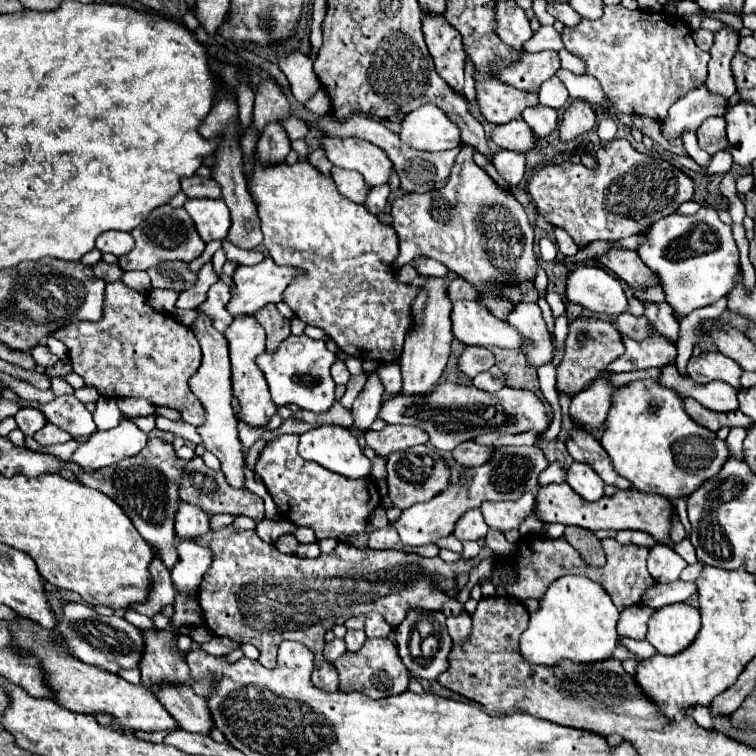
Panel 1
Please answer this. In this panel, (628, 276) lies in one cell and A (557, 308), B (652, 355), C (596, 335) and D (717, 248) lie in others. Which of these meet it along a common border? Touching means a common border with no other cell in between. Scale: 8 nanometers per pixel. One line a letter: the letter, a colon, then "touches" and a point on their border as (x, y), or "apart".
A: apart
B: apart
C: apart
D: touches (648, 267)

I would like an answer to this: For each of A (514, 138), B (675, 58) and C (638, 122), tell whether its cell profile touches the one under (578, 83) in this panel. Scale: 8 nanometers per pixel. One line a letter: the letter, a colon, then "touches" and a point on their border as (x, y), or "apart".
A: apart
B: touches (600, 88)
C: apart

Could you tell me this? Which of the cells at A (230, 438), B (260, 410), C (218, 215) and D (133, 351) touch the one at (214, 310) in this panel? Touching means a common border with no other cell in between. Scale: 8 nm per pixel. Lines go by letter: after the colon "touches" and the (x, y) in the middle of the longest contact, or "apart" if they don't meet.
A: touches (211, 322)
B: touches (227, 326)
C: apart
D: apart

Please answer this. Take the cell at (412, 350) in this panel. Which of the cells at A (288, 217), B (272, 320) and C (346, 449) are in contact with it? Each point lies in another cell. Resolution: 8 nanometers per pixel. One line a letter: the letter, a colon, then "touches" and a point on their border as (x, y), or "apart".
A: touches (414, 322)
B: apart
C: apart

